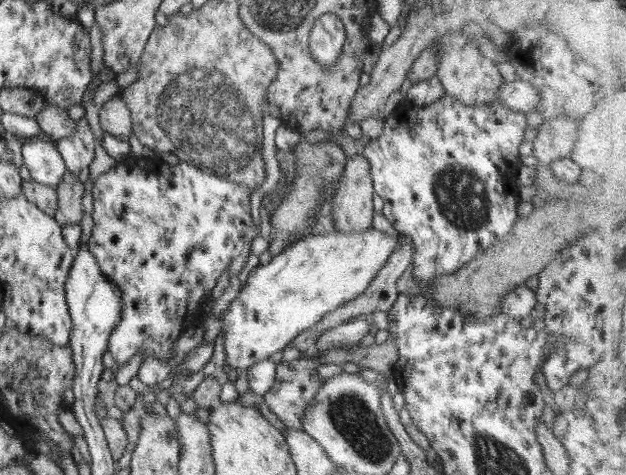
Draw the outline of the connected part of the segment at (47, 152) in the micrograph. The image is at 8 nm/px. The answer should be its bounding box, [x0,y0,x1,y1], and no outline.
[21,141,67,188]

